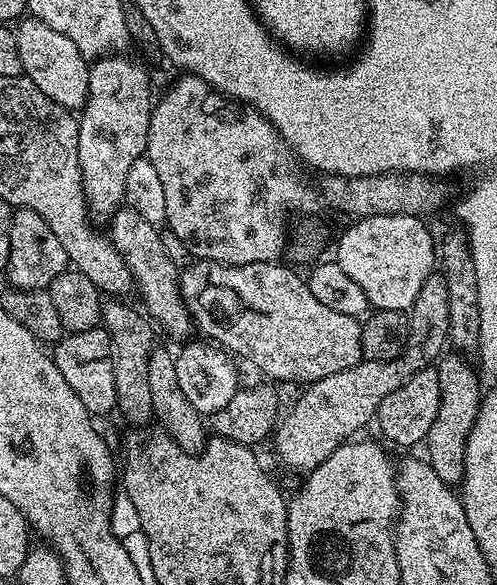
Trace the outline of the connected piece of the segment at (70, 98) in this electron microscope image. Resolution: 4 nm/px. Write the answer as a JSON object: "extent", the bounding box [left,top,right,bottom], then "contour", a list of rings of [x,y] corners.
{"extent":[17,19,90,111],"contour":[[[37,19],[23,20],[22,26],[17,26],[18,34],[18,65],[21,72],[36,83],[40,91],[48,95],[48,98],[62,104],[66,109],[78,111],[86,104],[88,95],[88,83],[90,82],[90,70],[87,58],[68,39],[68,35],[60,35],[60,31],[52,31],[48,23]]]}

